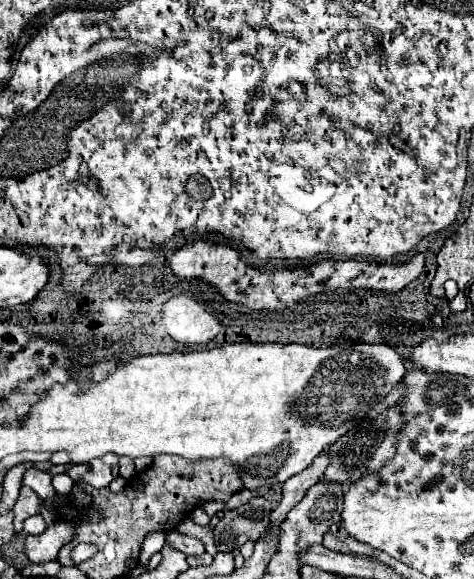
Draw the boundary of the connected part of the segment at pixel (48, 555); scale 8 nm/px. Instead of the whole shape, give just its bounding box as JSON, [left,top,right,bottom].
[23,521,73,563]

